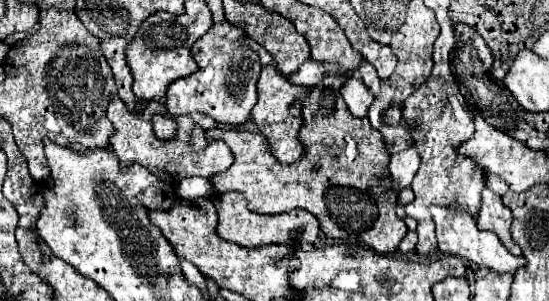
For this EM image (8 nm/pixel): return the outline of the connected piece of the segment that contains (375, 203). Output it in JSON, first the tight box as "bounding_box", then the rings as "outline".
{"bounding_box":[205,76,407,254],"outline":[[[325,76],[321,84],[311,88],[311,94],[303,102],[303,126],[299,130],[299,140],[303,146],[303,158],[295,164],[279,164],[271,158],[269,150],[265,148],[265,138],[257,132],[239,132],[239,130],[205,130],[207,142],[221,138],[233,152],[235,162],[223,174],[209,176],[211,186],[217,192],[241,192],[247,202],[249,210],[257,214],[281,214],[293,208],[309,210],[321,224],[321,230],[331,238],[343,238],[349,242],[361,242],[373,248],[379,254],[393,254],[399,248],[399,242],[407,234],[407,226],[403,220],[397,218],[397,192],[391,190],[391,172],[389,172],[389,152],[385,148],[383,136],[369,124],[369,118],[355,118],[341,96],[343,82],[353,76]]]}

